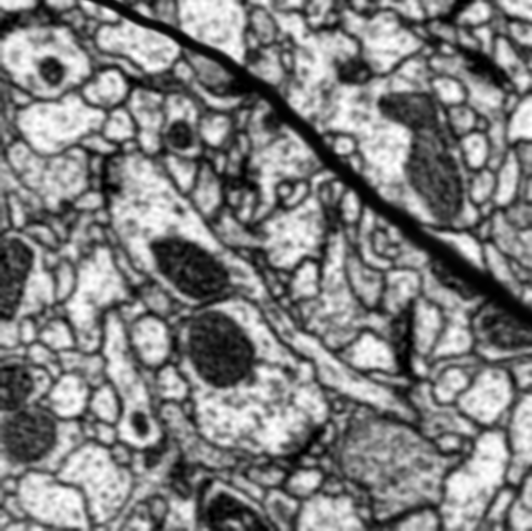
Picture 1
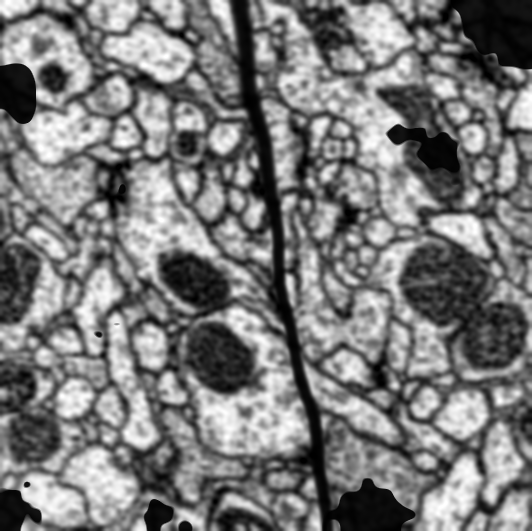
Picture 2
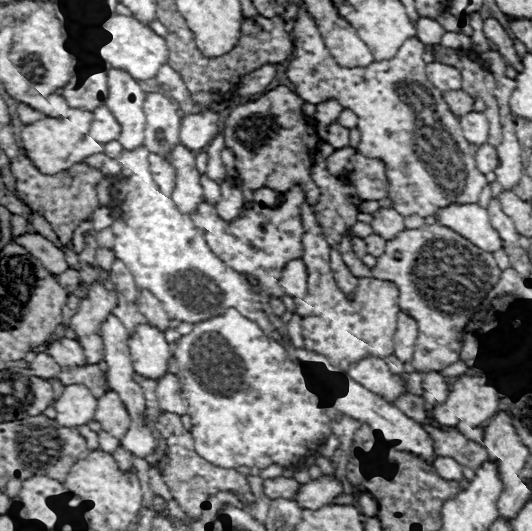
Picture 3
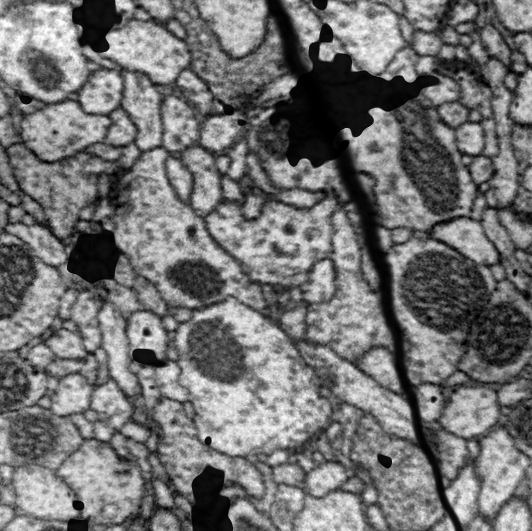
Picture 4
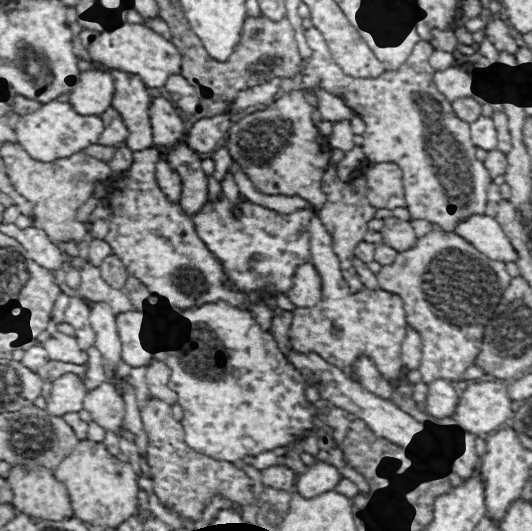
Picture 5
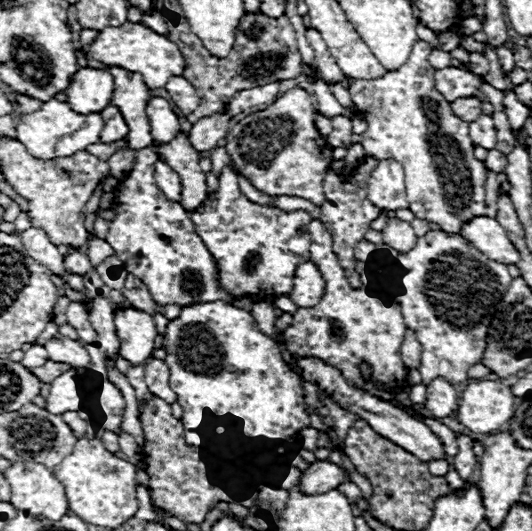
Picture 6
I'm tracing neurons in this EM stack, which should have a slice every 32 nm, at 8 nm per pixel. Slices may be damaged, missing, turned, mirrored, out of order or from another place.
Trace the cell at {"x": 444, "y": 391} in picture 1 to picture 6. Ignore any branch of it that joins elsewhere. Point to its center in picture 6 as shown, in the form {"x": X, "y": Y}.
{"x": 442, "y": 398}

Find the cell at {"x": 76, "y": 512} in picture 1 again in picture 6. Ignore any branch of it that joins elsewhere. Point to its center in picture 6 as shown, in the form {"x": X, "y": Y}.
{"x": 34, "y": 488}

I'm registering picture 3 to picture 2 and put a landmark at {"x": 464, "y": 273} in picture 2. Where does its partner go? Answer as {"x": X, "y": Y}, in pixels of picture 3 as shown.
{"x": 469, "y": 263}

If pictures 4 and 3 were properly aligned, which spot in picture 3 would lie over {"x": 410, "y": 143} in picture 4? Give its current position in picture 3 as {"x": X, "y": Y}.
{"x": 420, "y": 129}

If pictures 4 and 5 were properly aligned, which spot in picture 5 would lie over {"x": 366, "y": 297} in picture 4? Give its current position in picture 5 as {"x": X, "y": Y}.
{"x": 348, "y": 303}

